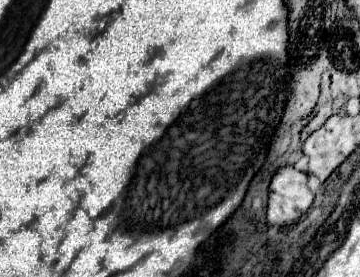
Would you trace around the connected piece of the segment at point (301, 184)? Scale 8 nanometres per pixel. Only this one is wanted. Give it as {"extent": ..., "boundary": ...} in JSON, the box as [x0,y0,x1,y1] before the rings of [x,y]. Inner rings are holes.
{"extent":[268,166,314,226],"boundary":[[[294,166],[280,168],[270,184],[268,200],[268,226],[292,226],[314,202],[308,190],[308,174],[298,172]]]}

